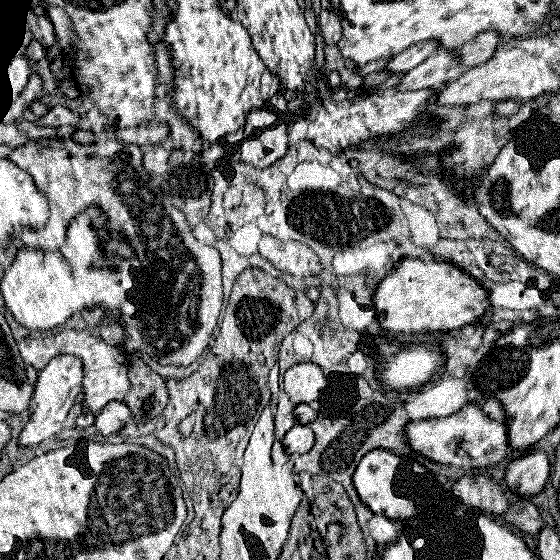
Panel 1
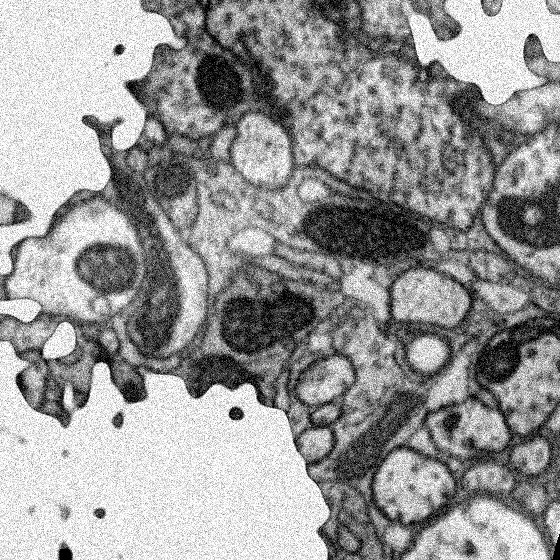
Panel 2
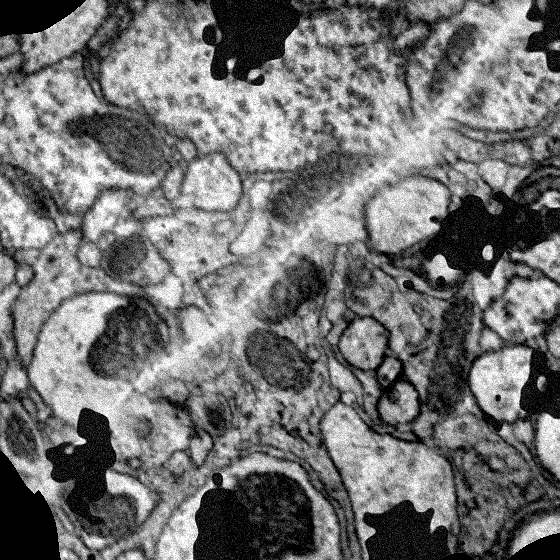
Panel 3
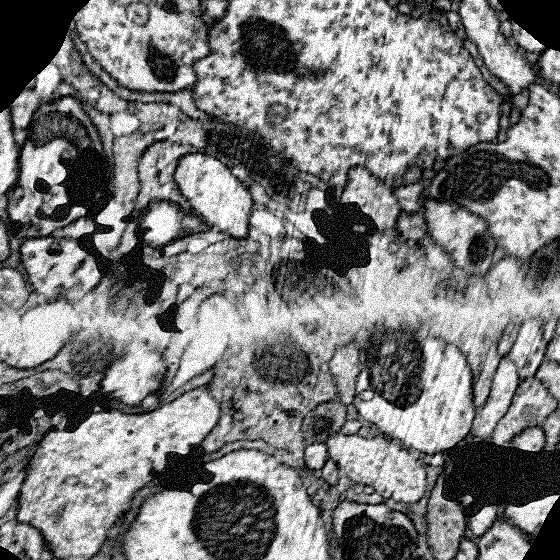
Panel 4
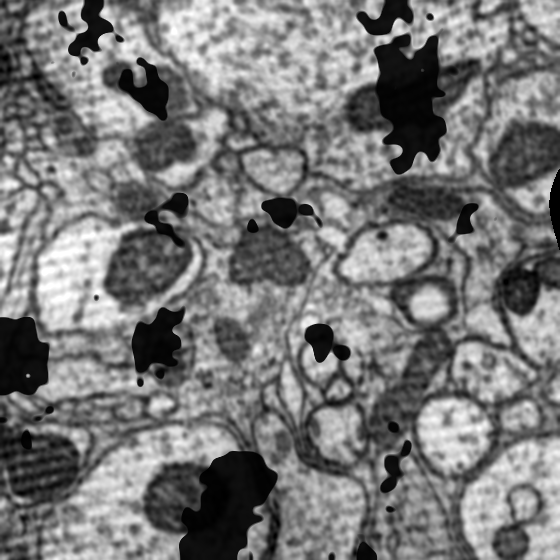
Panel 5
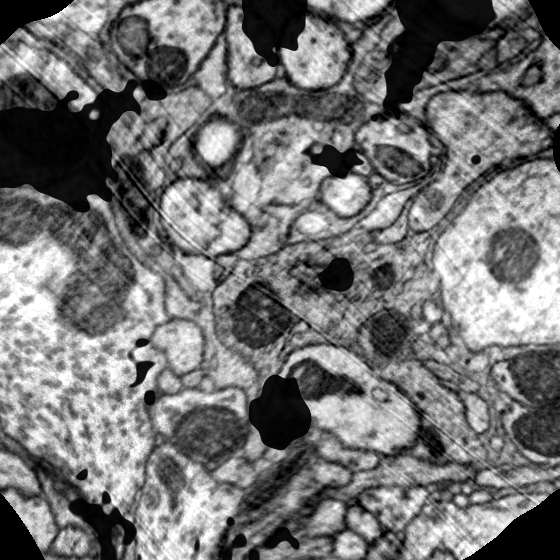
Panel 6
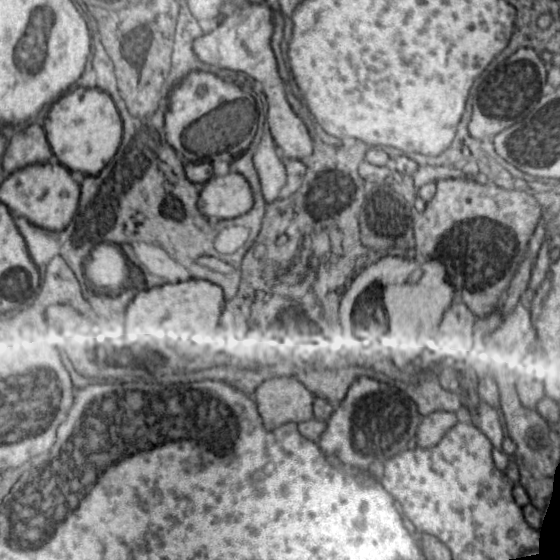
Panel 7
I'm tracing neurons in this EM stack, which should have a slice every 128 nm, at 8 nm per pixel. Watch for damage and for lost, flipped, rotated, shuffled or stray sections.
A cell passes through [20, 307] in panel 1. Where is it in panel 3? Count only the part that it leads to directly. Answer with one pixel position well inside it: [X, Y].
[88, 357]

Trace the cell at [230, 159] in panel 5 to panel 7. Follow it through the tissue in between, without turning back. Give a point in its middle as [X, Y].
[322, 409]

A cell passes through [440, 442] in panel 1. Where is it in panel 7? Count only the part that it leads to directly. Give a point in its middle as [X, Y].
[45, 193]

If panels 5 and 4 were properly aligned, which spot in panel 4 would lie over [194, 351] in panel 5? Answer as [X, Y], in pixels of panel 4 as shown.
[316, 396]

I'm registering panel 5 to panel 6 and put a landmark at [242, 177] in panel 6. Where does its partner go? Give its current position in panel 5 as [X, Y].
[386, 300]

